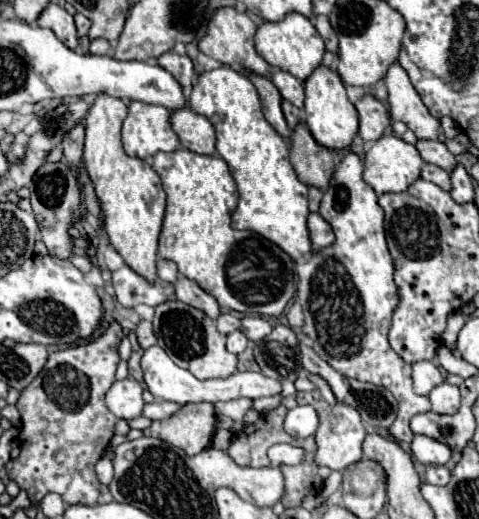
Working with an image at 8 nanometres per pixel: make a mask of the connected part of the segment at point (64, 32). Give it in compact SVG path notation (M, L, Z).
M48 4L40 18L38 18L38 26L52 30L68 48L76 48L78 38L76 38L76 26L74 26L74 18L58 4Z

